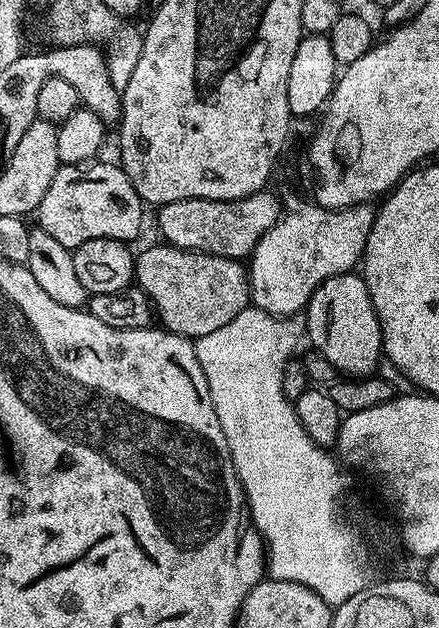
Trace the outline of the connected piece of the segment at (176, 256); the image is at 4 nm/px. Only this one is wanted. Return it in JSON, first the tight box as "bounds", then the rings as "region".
{"bounds":[135,243,250,339],"region":[[[168,243],[160,244],[136,254],[135,285],[149,296],[156,320],[170,333],[190,339],[211,335],[211,331],[231,323],[239,311],[250,308],[249,274],[240,260],[210,253],[192,253],[186,249],[176,249]]]}

